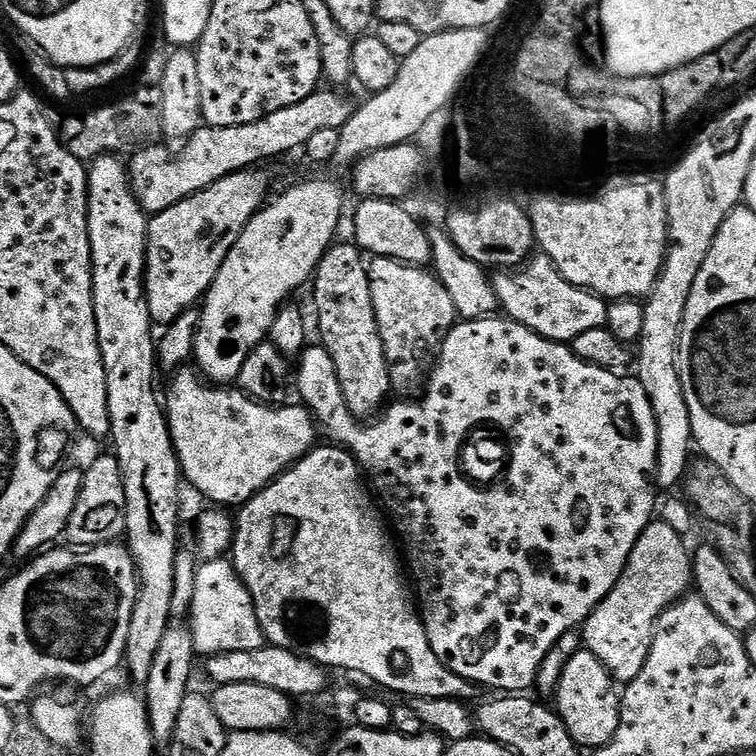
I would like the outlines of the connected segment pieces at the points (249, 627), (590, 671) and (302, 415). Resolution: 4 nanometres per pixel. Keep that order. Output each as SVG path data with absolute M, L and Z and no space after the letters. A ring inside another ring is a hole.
M231 559L205 560L197 567L190 627L198 646L252 646L264 640L264 631L258 622L254 602L236 575Z
M590 651L576 652L574 658L566 662L566 670L562 670L562 678L554 693L554 707L581 749L600 748L610 742L610 738L614 738L614 730L618 730L620 692L606 666L602 666L602 662L598 662L598 658L594 658Z
M184 366L175 373L172 385L166 396L166 415L168 429L172 435L172 444L176 447L176 456L180 460L183 479L188 480L213 505L242 506L252 496L299 462L307 452L317 447L318 428L314 417L307 408L299 403L285 403L283 406L261 404L259 400L241 392L236 386L213 386L206 382L199 371Z

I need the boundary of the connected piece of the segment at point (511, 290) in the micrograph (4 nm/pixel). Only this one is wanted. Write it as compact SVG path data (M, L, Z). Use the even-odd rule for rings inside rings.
M536 254L519 268L497 271L492 276L492 285L503 315L507 319L517 320L547 340L570 342L586 330L606 325L608 304L604 297L566 282L552 259L546 255Z

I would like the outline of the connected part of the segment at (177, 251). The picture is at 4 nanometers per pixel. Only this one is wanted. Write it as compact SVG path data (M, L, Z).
M263 167L247 168L232 172L226 178L206 186L206 190L182 198L174 206L155 213L148 222L148 245L146 246L146 266L144 267L144 290L148 294L148 309L157 325L166 326L178 318L188 308L199 305L210 290L226 254L238 242L242 230L264 207L268 196L268 176Z

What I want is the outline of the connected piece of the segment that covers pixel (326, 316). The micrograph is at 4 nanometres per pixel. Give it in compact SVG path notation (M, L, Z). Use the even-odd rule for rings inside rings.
M333 243L320 259L310 284L310 297L318 308L319 343L334 362L346 406L357 418L372 418L385 407L389 399L387 396L392 392L392 379L388 373L382 334L378 330L378 318L374 314L374 298L370 294L365 257L355 243L340 243Z

